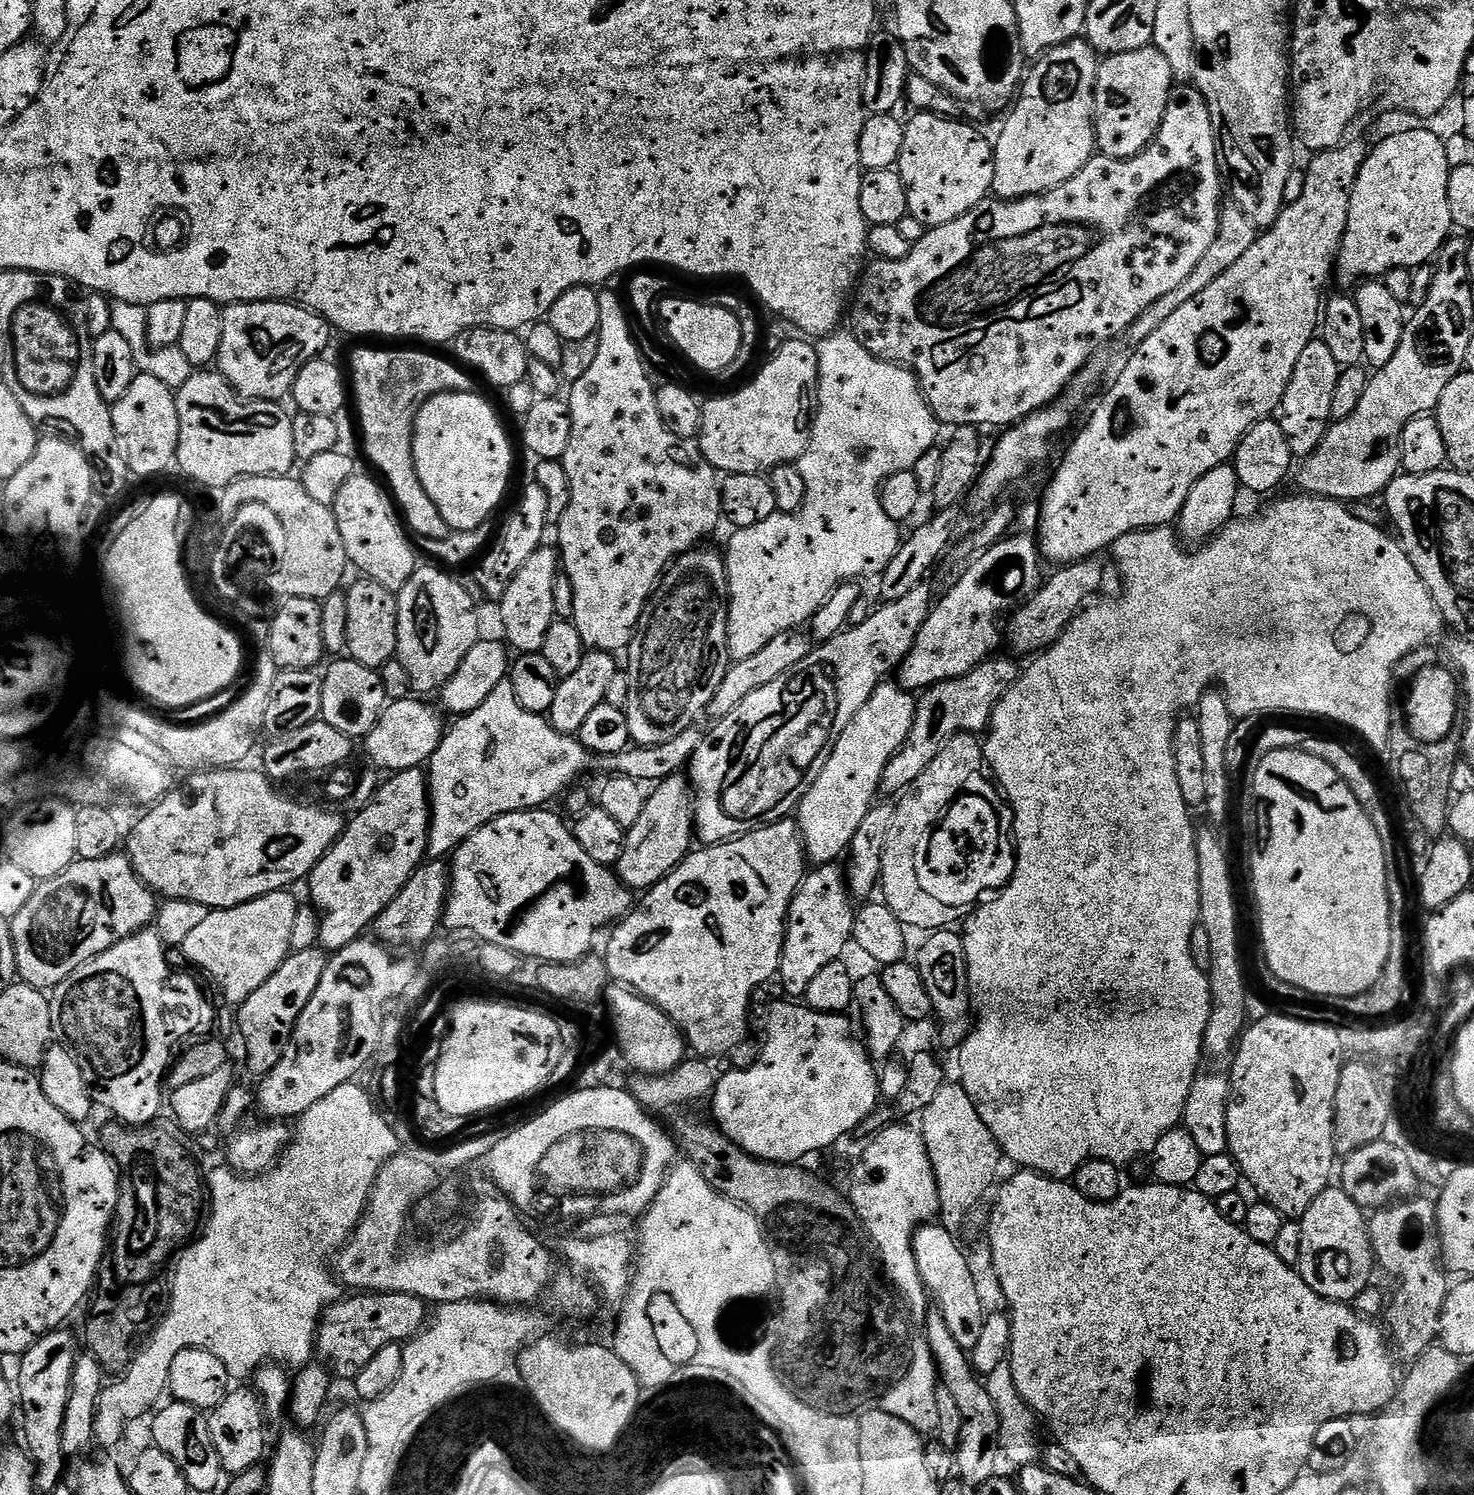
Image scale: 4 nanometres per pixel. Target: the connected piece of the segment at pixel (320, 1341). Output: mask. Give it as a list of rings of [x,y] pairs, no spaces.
[[[401,1292],[349,1296],[352,1296],[349,1300],[337,1300],[320,1317],[314,1352],[317,1357],[321,1356],[319,1359],[327,1365],[337,1381],[352,1382],[358,1374],[362,1374],[362,1370],[366,1370],[366,1362],[370,1362],[370,1358],[374,1358],[378,1350],[391,1344],[403,1345],[407,1341],[415,1340],[425,1331],[430,1308],[425,1301],[419,1300],[416,1296]]]

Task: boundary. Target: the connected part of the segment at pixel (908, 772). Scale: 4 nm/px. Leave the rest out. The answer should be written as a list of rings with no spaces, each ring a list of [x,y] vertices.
[[[989,658],[978,664],[968,676],[934,685],[917,699],[908,740],[900,747],[900,751],[894,754],[894,758],[890,758],[880,779],[880,792],[888,795],[885,797],[896,798],[907,792],[918,774],[922,774],[922,770],[926,770],[926,766],[930,766],[930,762],[938,758],[944,743],[950,737],[961,732],[980,734],[991,725],[998,702],[1016,685],[1021,673],[1014,661],[996,659]]]

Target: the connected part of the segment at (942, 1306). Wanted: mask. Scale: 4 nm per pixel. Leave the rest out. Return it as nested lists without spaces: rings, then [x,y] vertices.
[[[929,1222],[916,1229],[916,1237],[912,1240],[914,1258],[918,1262],[920,1277],[935,1307],[946,1318],[946,1330],[958,1346],[971,1350],[978,1346],[982,1330],[986,1326],[986,1309],[980,1297],[980,1284],[972,1273],[972,1264],[966,1253],[951,1231],[940,1222]]]

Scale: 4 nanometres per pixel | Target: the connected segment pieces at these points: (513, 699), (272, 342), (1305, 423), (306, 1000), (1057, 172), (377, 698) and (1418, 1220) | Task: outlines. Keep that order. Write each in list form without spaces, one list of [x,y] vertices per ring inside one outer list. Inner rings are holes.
[[[506,678],[498,686],[494,686],[494,690],[486,698],[486,702],[482,702],[482,706],[478,706],[478,710],[473,712],[465,712],[459,717],[460,720],[456,725],[449,727],[444,734],[444,740],[438,746],[438,750],[432,756],[430,763],[426,768],[426,779],[428,781],[428,789],[430,791],[430,807],[432,810],[432,825],[428,828],[428,850],[427,855],[432,858],[448,858],[452,853],[460,847],[460,843],[466,838],[470,838],[470,834],[474,834],[482,826],[486,826],[490,821],[497,820],[500,816],[505,816],[511,812],[522,812],[525,810],[540,810],[548,804],[556,795],[567,793],[573,787],[572,784],[579,778],[580,772],[584,772],[588,768],[588,759],[590,753],[575,735],[567,732],[559,732],[553,726],[551,719],[545,718],[541,713],[526,710],[518,703],[518,694],[514,692],[514,686],[511,679]]]
[[[287,300],[229,304],[223,314],[218,371],[241,396],[250,400],[283,401],[283,396],[287,397],[292,391],[300,365],[317,359],[334,335],[323,316]]]
[[[1323,339],[1310,341],[1306,350],[1302,350],[1302,355],[1298,357],[1298,366],[1294,366],[1290,386],[1286,386],[1286,394],[1278,409],[1278,419],[1293,457],[1309,456],[1328,433],[1334,420],[1332,407],[1336,404],[1336,387],[1340,384],[1340,372],[1342,365],[1334,362],[1334,354],[1330,354],[1330,346],[1326,346]]]
[[[317,946],[301,952],[293,951],[283,966],[270,977],[244,1004],[239,1005],[240,1036],[244,1039],[244,1048],[248,1051],[248,1068],[257,1078],[263,1078],[278,1066],[288,1043],[296,1029],[296,1023],[302,1018],[302,1010],[310,1006],[310,998],[322,982],[329,957],[325,949]]]
[[[1077,38],[1059,44],[1044,53],[1027,69],[1018,89],[1014,105],[1016,109],[1008,116],[1000,137],[994,140],[993,189],[1013,188],[1017,197],[1038,196],[1062,182],[1074,178],[1086,162],[1090,162],[1096,147],[1096,69],[1098,53],[1087,39]]]
[[[336,658],[323,673],[322,706],[320,715],[334,730],[353,738],[367,737],[368,732],[380,721],[380,716],[388,707],[388,691],[379,671],[367,668],[351,658]],[[344,659],[344,660],[340,660]]]
[[[1405,1198],[1387,1208],[1379,1209],[1373,1215],[1376,1217],[1368,1220],[1368,1237],[1372,1240],[1373,1257],[1378,1261],[1379,1267],[1381,1264],[1390,1275],[1396,1276],[1397,1282],[1400,1283],[1400,1289],[1390,1296],[1386,1304],[1389,1324],[1387,1327],[1390,1329],[1391,1343],[1393,1345],[1396,1343],[1404,1351],[1408,1362],[1416,1360],[1425,1350],[1437,1343],[1440,1315],[1450,1291],[1450,1283],[1448,1284],[1450,1276],[1440,1255],[1440,1238],[1436,1230],[1436,1205],[1431,1199],[1429,1201],[1420,1199]]]

